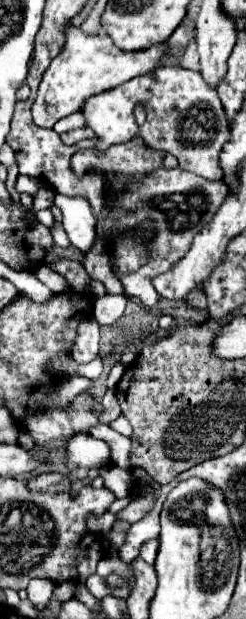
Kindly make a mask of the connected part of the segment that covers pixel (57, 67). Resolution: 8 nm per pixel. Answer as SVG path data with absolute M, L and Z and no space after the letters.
M71 22L65 24L65 46L57 54L57 58L51 62L47 72L41 80L41 90L37 92L37 98L33 102L33 122L43 128L53 128L53 124L73 112L79 112L83 102L95 94L109 88L115 88L135 76L147 74L159 66L161 56L169 48L153 46L149 50L139 52L125 52L119 50L109 36L89 36L83 30L75 28Z

